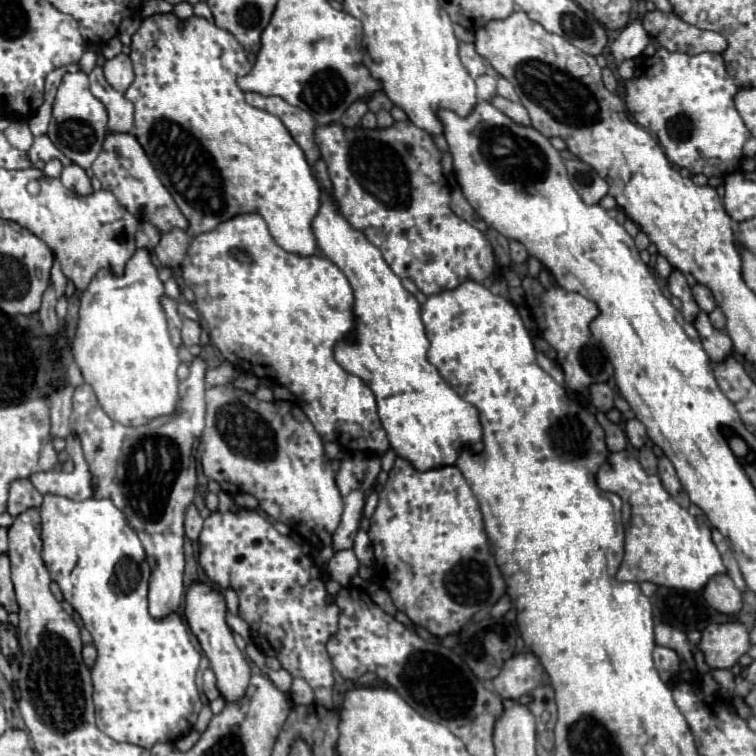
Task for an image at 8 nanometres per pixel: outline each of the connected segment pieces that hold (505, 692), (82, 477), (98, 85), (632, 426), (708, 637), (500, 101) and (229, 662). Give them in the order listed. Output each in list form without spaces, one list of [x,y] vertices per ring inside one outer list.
[[[515,654],[503,664],[493,688],[503,700],[515,700],[541,682],[541,672],[543,668],[533,654]]]
[[[69,434],[65,440],[67,440],[65,448],[71,448],[71,458],[75,464],[73,472],[63,472],[63,470],[37,472],[37,474],[31,474],[29,480],[41,494],[57,494],[57,496],[65,496],[71,500],[91,498],[91,494],[93,494],[91,472],[83,458],[81,442],[75,434]]]
[[[101,66],[93,68],[93,72],[89,74],[89,82],[91,82],[91,94],[99,98],[109,112],[107,128],[111,132],[133,132],[133,104],[121,92],[113,90],[107,84]]]
[[[631,418],[627,420],[627,426],[625,426],[625,434],[627,434],[627,440],[633,448],[641,448],[647,440],[647,432],[645,432],[645,426],[637,420],[637,418]]]
[[[739,622],[709,624],[697,648],[711,668],[731,668],[749,650],[749,634]]]
[[[495,96],[495,98],[491,98],[491,104],[495,108],[499,108],[505,116],[509,116],[511,120],[515,120],[517,124],[523,124],[523,126],[529,126],[531,124],[527,110],[519,102],[511,102],[511,100],[503,98],[503,96]]]
[[[193,584],[187,590],[187,602],[185,602],[187,624],[189,624],[191,632],[197,636],[203,652],[207,654],[207,658],[211,662],[211,668],[217,676],[217,688],[219,688],[221,696],[225,698],[225,702],[237,702],[247,692],[249,678],[251,678],[251,668],[249,668],[245,656],[243,656],[243,652],[233,642],[231,628],[225,622],[225,610],[227,610],[225,598],[219,592],[215,592],[211,586]]]

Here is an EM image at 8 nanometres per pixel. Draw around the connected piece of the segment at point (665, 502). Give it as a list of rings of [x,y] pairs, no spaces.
[[[629,452],[611,454],[607,464],[597,474],[597,486],[601,490],[619,494],[623,500],[625,556],[623,556],[621,568],[617,572],[619,580],[629,580],[629,582],[637,582],[637,584],[653,582],[657,586],[669,586],[669,588],[677,588],[677,590],[697,592],[707,586],[707,580],[711,580],[711,576],[727,574],[721,554],[711,540],[711,530],[707,526],[699,526],[697,520],[671,498],[671,494],[663,488],[659,476],[649,476],[645,470],[641,470],[641,464],[635,460],[633,454],[629,454]]]

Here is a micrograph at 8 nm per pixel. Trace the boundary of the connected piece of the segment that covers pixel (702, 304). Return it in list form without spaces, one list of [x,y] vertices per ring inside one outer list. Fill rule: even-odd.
[[[695,284],[695,286],[693,286],[693,296],[695,296],[695,300],[697,300],[697,304],[699,304],[699,308],[701,308],[703,312],[709,314],[709,312],[715,308],[713,294],[711,294],[711,290],[709,290],[707,286]]]

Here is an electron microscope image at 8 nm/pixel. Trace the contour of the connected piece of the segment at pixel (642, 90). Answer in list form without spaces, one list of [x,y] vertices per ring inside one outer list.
[[[659,48],[639,64],[625,88],[629,114],[637,124],[657,136],[675,166],[709,178],[725,176],[739,168],[739,160],[743,158],[741,148],[749,138],[749,130],[733,106],[737,84],[727,74],[721,54],[703,52],[687,56]]]

